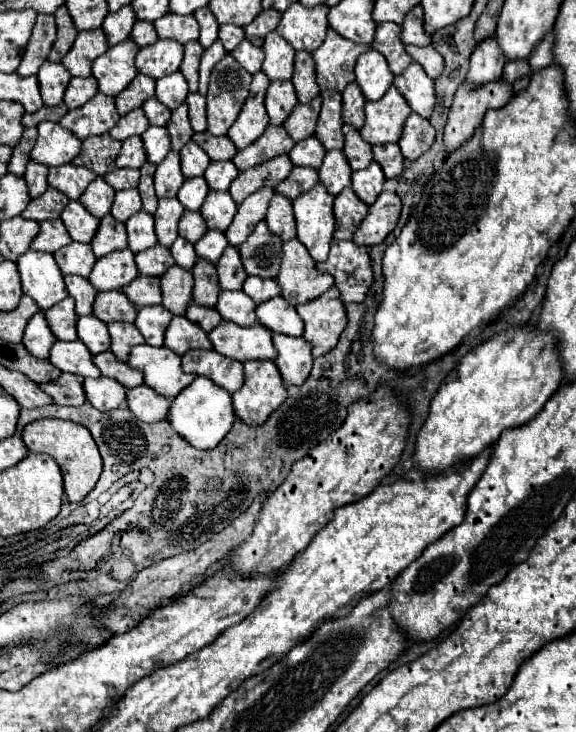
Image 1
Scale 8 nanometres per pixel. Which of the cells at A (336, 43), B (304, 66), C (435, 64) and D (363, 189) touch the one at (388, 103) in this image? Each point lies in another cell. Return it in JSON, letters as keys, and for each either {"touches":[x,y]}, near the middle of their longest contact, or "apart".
{"A":"apart","B":"apart","C":"apart","D":"apart"}

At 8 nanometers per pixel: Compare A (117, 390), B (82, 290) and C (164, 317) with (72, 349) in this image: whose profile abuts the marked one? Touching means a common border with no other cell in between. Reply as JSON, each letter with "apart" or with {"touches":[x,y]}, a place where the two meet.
{"A":{"touches":[92,377]},"B":"apart","C":"apart"}

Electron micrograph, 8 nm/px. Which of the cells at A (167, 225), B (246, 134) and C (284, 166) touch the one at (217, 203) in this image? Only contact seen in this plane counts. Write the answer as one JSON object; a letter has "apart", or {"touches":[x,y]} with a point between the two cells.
{"A":"apart","B":"apart","C":{"touches":[232,198]}}

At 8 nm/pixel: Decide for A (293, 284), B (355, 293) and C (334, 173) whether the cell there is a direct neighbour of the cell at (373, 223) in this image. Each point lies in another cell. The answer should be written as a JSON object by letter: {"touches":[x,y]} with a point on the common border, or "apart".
{"A":"apart","B":{"touches":[359,244]},"C":"apart"}

